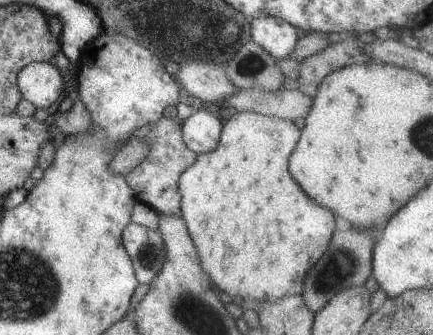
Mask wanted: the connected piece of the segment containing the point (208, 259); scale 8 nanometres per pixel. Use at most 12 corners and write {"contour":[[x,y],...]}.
{"contour":[[238,112],[180,174],[211,283],[305,290],[333,212],[290,177],[294,121]]}

